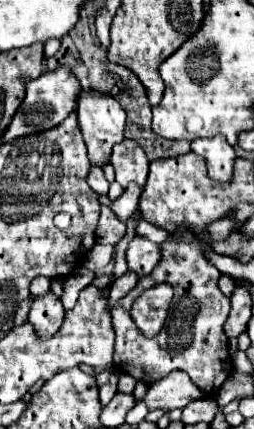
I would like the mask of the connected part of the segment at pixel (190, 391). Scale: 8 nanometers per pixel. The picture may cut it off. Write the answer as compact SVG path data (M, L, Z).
M171 372L169 376L165 376L163 380L155 382L149 386L145 398L141 402L147 404L149 410L173 410L173 408L181 408L187 406L189 402L201 398L199 388L187 378L185 372Z

